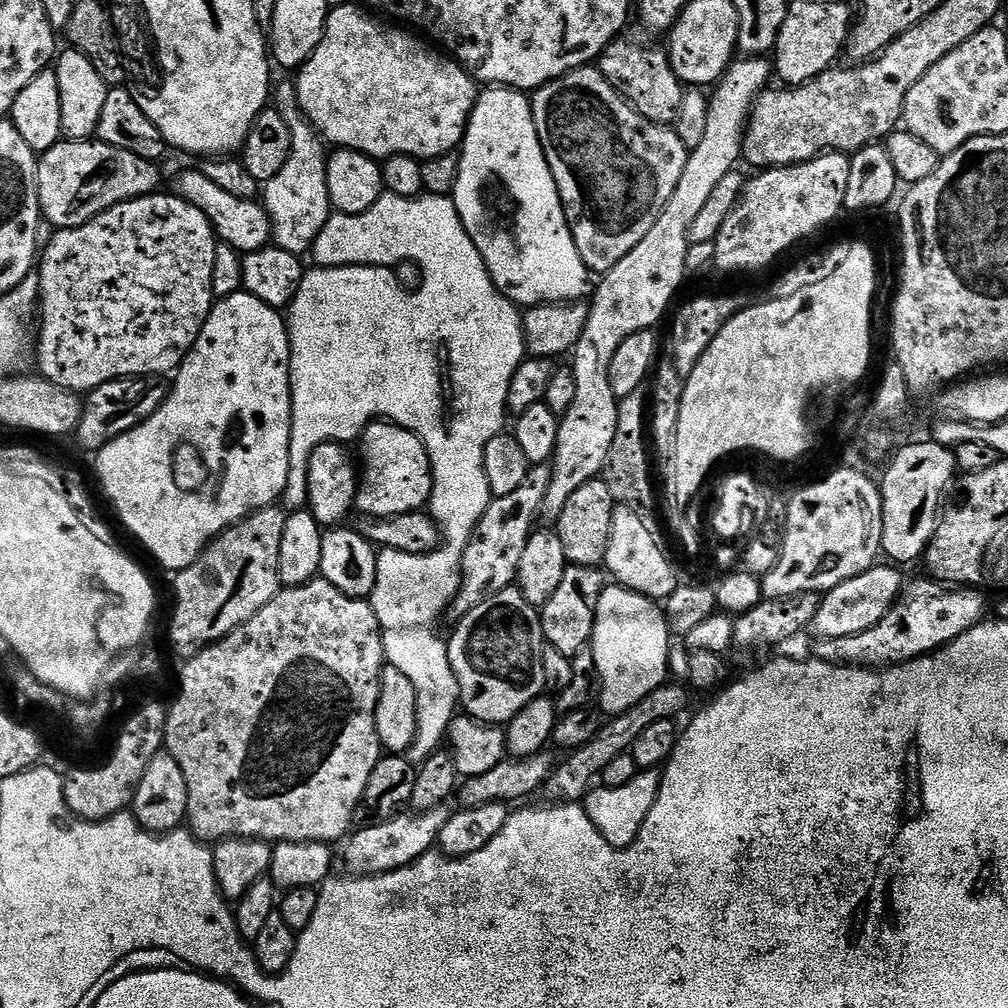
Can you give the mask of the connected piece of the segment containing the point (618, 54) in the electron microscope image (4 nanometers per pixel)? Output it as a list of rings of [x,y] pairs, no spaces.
[[[617,38],[608,45],[598,61],[600,72],[619,88],[634,110],[638,110],[638,114],[655,124],[671,125],[678,114],[686,88],[675,76],[667,51],[663,47],[651,48],[640,40],[624,39]]]

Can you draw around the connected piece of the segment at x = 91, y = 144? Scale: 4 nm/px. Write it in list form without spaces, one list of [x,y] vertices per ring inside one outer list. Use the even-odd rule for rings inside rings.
[[[98,138],[90,140],[61,139],[50,150],[46,150],[38,160],[38,198],[43,219],[53,225],[53,229],[77,228],[90,222],[98,214],[110,210],[114,205],[127,200],[136,200],[139,196],[150,196],[160,184],[161,165],[154,160],[138,158],[130,150],[118,150],[118,146],[104,144]]]

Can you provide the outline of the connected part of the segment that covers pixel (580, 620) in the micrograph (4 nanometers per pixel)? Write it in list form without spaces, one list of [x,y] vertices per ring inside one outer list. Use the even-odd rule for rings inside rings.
[[[577,564],[568,567],[566,574],[562,574],[562,582],[558,585],[558,590],[554,590],[550,602],[542,605],[540,630],[544,634],[546,643],[569,658],[576,658],[583,648],[585,651],[592,639],[596,621],[594,605],[603,594],[605,587],[606,576],[600,568],[587,568]]]

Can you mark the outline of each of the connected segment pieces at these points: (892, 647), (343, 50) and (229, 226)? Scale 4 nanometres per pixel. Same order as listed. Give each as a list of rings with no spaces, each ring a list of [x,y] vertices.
[[[935,578],[923,579],[909,579],[905,583],[899,600],[892,605],[886,618],[878,622],[878,626],[870,626],[870,630],[862,630],[846,638],[817,639],[811,655],[837,666],[883,670],[903,664],[905,660],[917,660],[920,656],[939,652],[962,634],[985,623],[988,600],[981,589],[953,586]]]
[[[349,2],[341,8],[331,9],[328,14],[328,25],[318,50],[314,50],[314,54],[295,73],[297,102],[300,103],[300,109],[305,119],[329,145],[332,143],[332,146],[336,148],[349,148],[373,158],[414,156],[417,160],[423,162],[435,156],[447,156],[455,153],[463,145],[464,130],[468,126],[468,117],[472,115],[472,107],[476,104],[478,95],[477,81],[473,80],[466,69],[456,63],[451,55],[441,54],[439,51],[436,51],[437,53],[432,52],[433,45],[431,43],[428,43],[429,45],[423,44],[418,37],[411,36],[410,33],[403,32],[400,28],[387,28],[386,25],[379,24],[374,17],[367,16],[367,14],[372,14],[365,11],[363,7],[361,8],[355,8],[355,3]]]
[[[203,170],[182,173],[176,180],[174,192],[180,199],[202,210],[212,223],[212,231],[236,252],[247,254],[269,247],[272,239],[271,220],[259,199],[247,200],[234,198],[234,194],[226,194],[226,190],[222,190],[214,182],[210,182],[210,178],[206,178]]]

